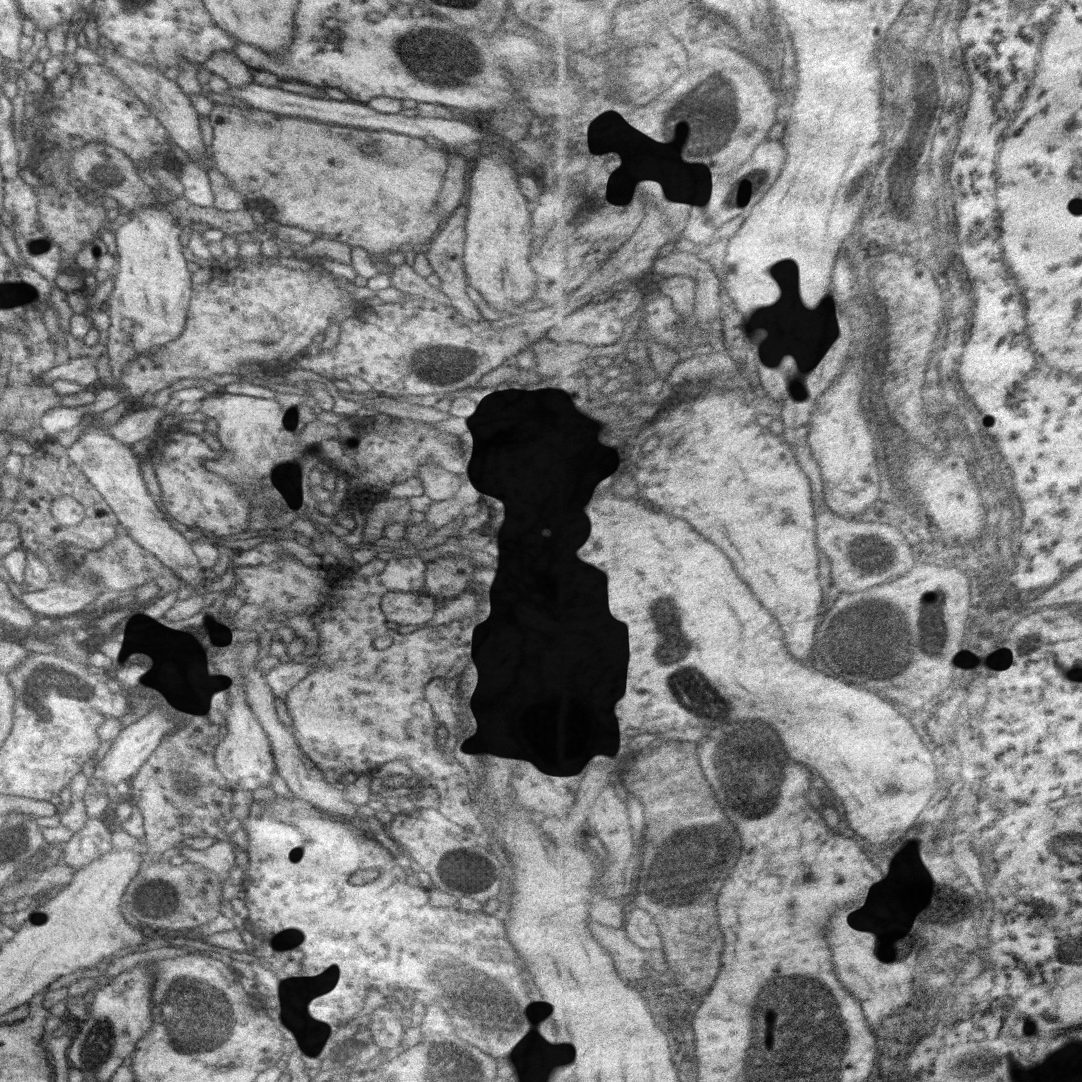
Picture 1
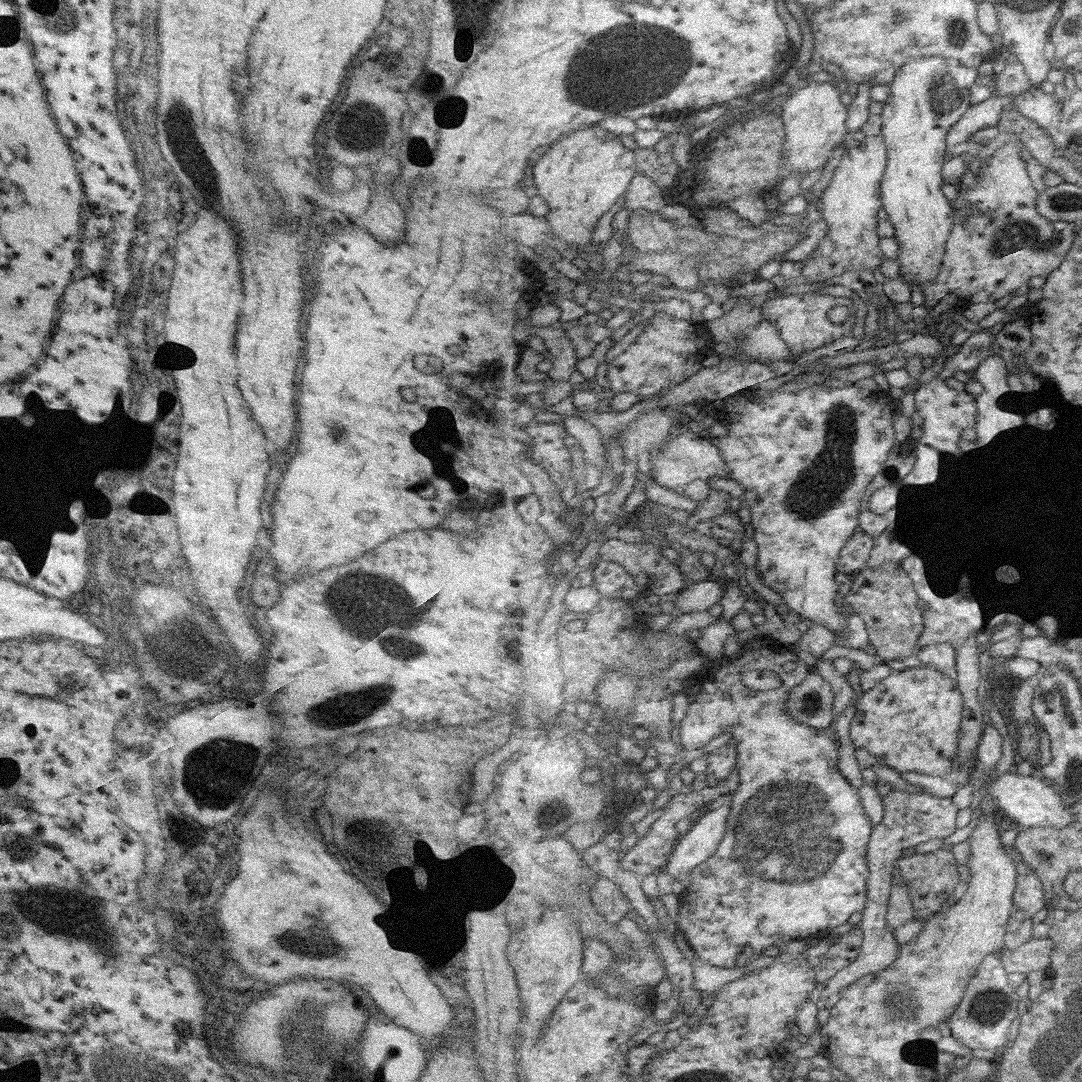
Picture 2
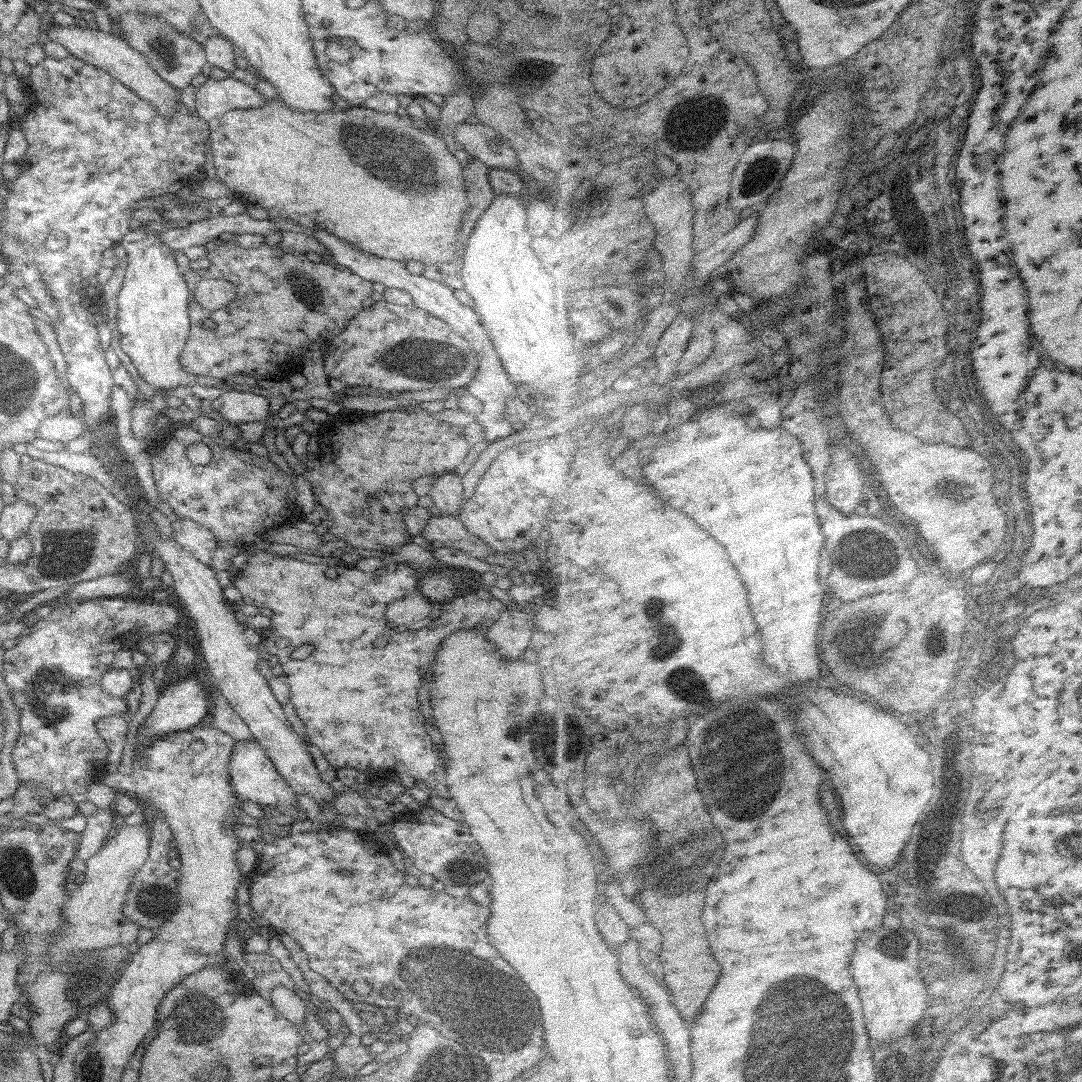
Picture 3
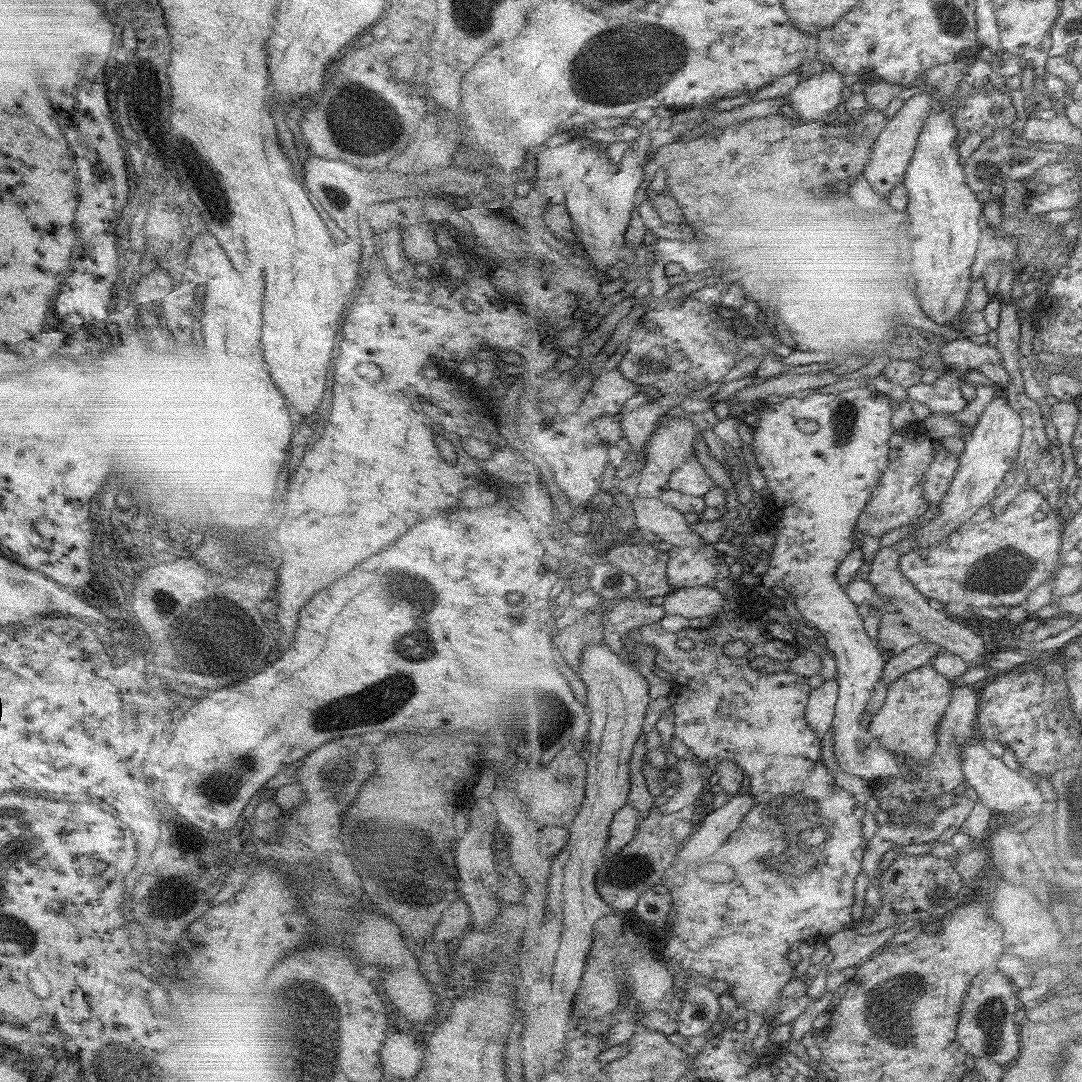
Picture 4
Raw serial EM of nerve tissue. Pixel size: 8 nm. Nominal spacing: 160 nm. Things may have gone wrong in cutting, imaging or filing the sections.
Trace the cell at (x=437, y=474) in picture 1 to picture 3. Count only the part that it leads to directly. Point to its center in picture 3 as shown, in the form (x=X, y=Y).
(x=445, y=493)

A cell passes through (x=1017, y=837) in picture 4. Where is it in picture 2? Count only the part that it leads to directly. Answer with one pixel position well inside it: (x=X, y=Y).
(x=1030, y=897)

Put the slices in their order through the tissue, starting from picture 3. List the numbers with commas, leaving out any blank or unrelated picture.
3, 1, 4, 2

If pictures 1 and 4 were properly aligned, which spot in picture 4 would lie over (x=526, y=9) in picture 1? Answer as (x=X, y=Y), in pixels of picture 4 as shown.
(x=542, y=13)

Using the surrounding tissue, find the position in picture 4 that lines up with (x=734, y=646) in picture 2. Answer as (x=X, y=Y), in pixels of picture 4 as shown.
(x=736, y=649)

